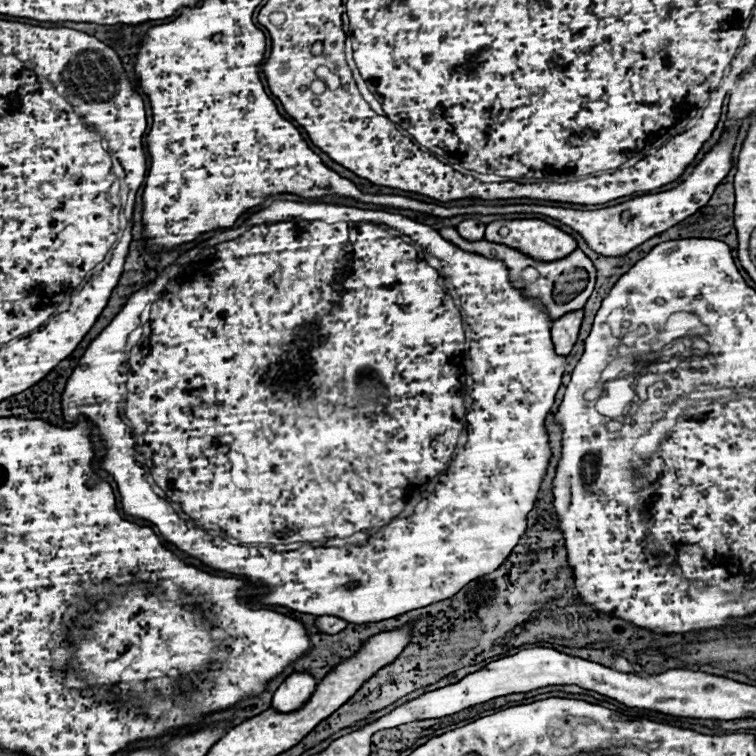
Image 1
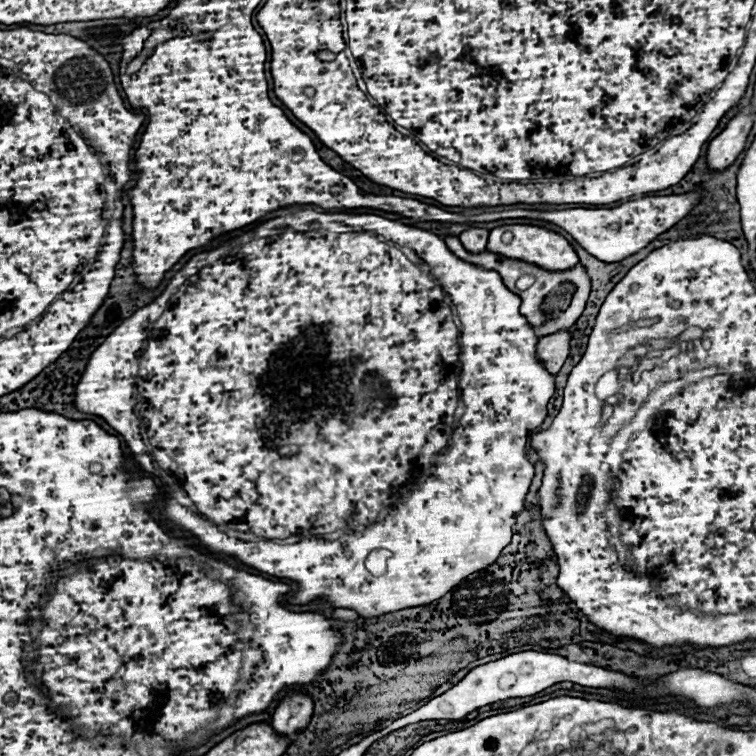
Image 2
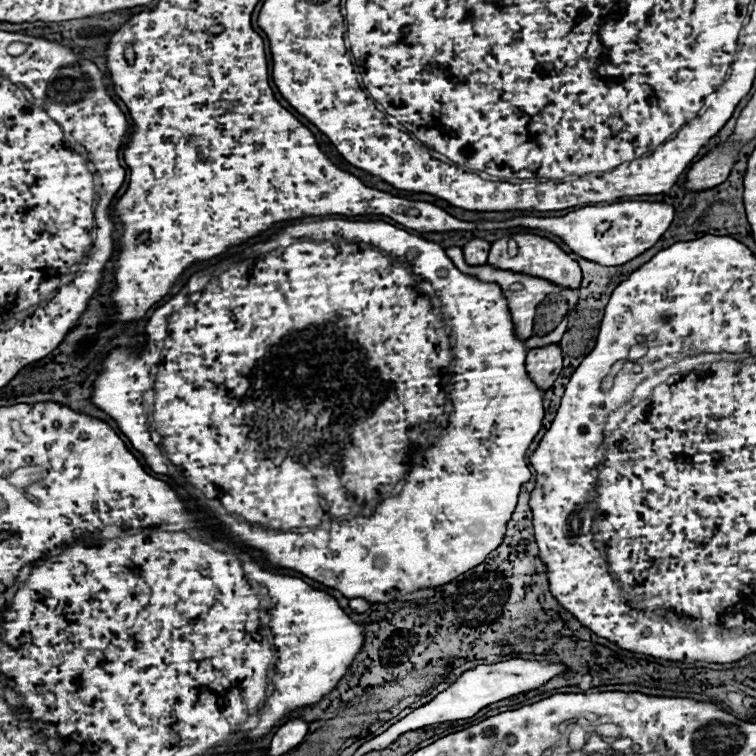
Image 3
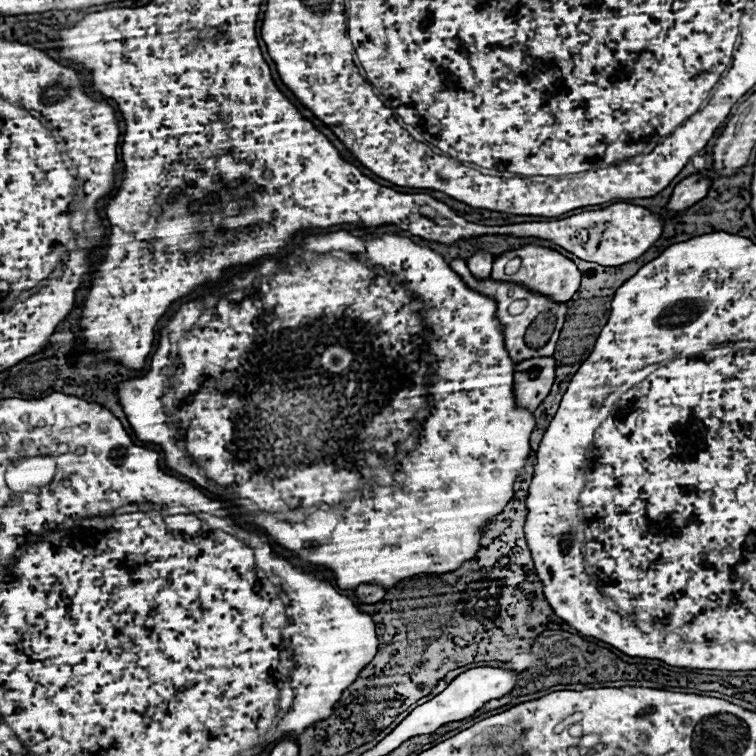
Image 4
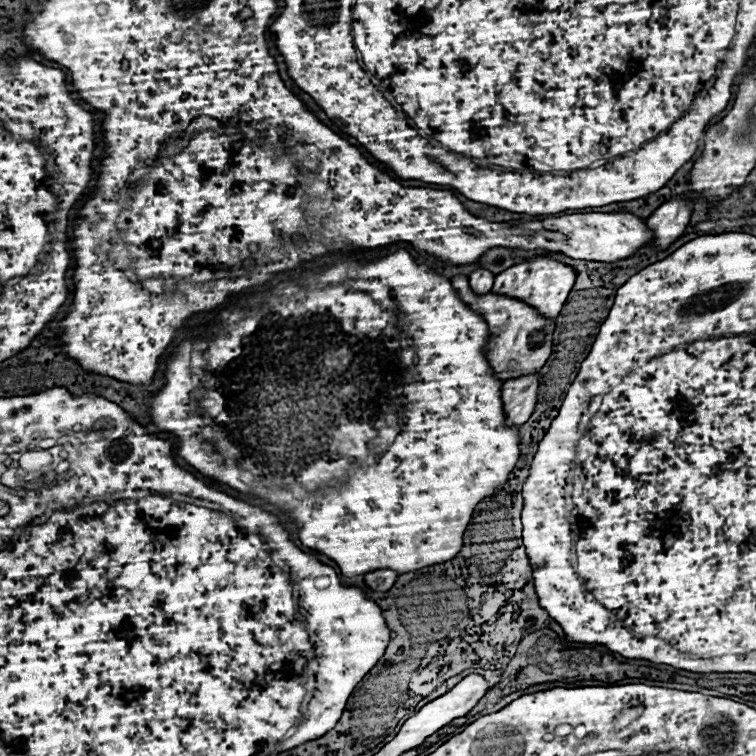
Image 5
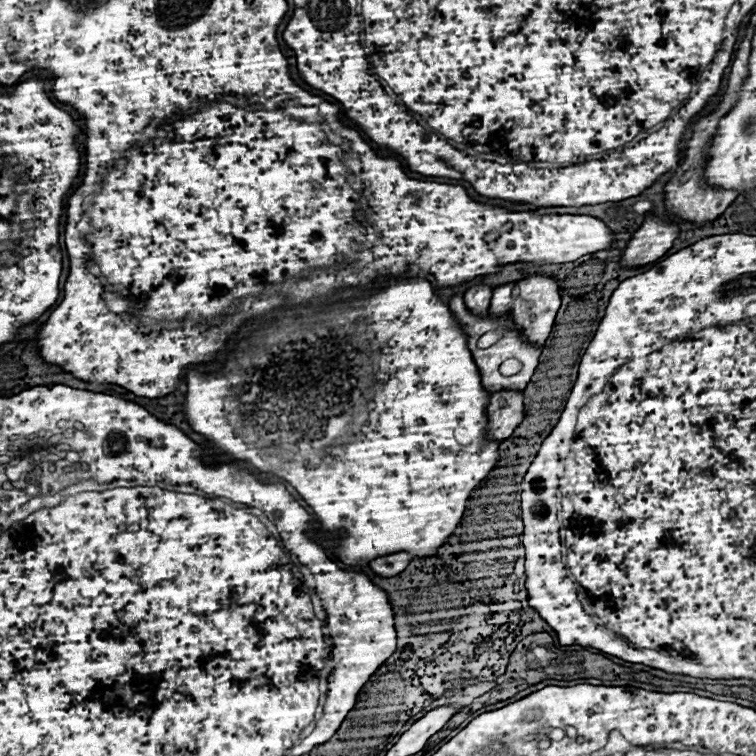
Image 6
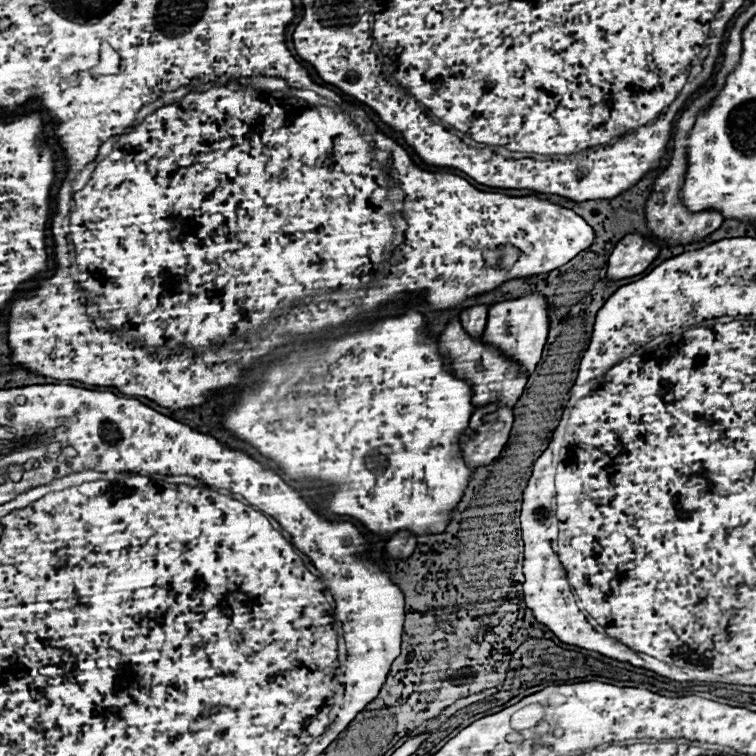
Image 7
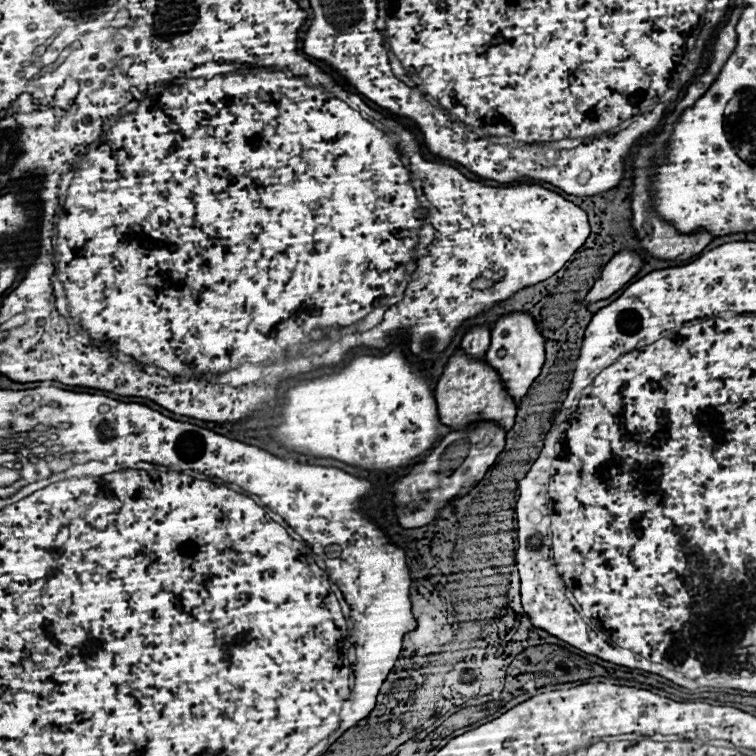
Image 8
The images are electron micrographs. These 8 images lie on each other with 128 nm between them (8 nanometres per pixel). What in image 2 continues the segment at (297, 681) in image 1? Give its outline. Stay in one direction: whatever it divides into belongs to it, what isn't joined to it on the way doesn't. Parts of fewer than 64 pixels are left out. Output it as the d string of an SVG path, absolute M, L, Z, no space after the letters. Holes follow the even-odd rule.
M288 692L282 702L276 706L272 716L272 728L276 734L284 734L294 740L300 732L306 730L312 718L312 700L302 692Z

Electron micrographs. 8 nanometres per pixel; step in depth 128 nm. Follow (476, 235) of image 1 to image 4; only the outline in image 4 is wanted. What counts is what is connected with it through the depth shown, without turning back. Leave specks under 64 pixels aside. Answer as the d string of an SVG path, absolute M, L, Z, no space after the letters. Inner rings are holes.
M480 252L480 254L474 254L474 256L468 260L468 268L470 268L470 272L474 274L474 278L486 280L486 278L490 278L492 262L494 262L494 258L492 258L490 254Z

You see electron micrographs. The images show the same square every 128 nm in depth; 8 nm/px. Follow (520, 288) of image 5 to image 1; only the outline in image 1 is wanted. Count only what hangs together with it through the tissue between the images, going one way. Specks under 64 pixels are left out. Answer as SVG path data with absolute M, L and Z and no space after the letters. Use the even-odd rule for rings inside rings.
M500 220L486 226L488 242L504 244L514 250L520 250L522 254L528 254L530 258L538 258L542 262L554 262L560 258L566 258L576 250L576 240L562 232L556 226L550 226L544 220ZM502 226L510 228L510 234L502 238L498 230Z

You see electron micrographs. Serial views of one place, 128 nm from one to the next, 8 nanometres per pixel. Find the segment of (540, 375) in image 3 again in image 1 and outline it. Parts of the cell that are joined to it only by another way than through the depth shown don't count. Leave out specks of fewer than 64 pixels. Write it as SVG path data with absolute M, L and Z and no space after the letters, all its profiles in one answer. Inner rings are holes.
M582 310L578 312L570 312L566 316L562 316L560 320L552 322L552 344L554 344L554 352L560 356L568 356L568 352L572 350L576 338L578 338L578 330L580 330L580 322L582 322Z

